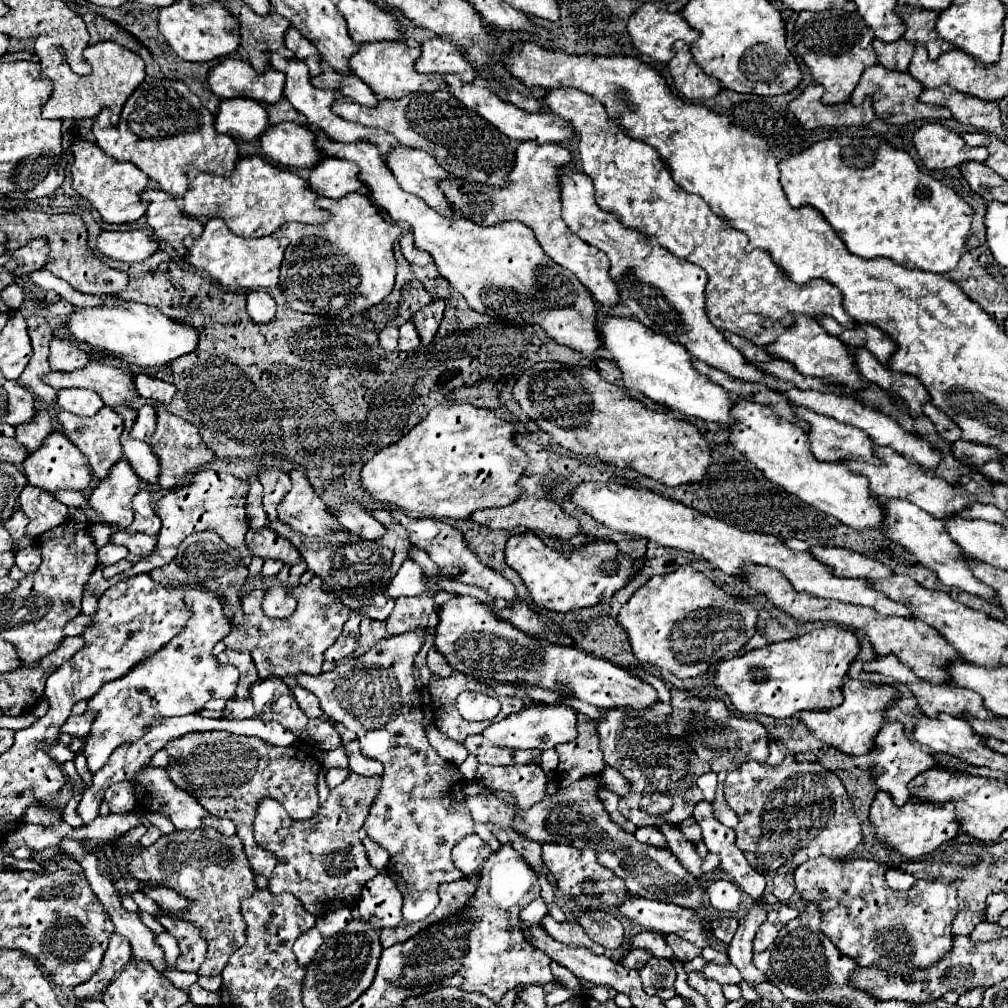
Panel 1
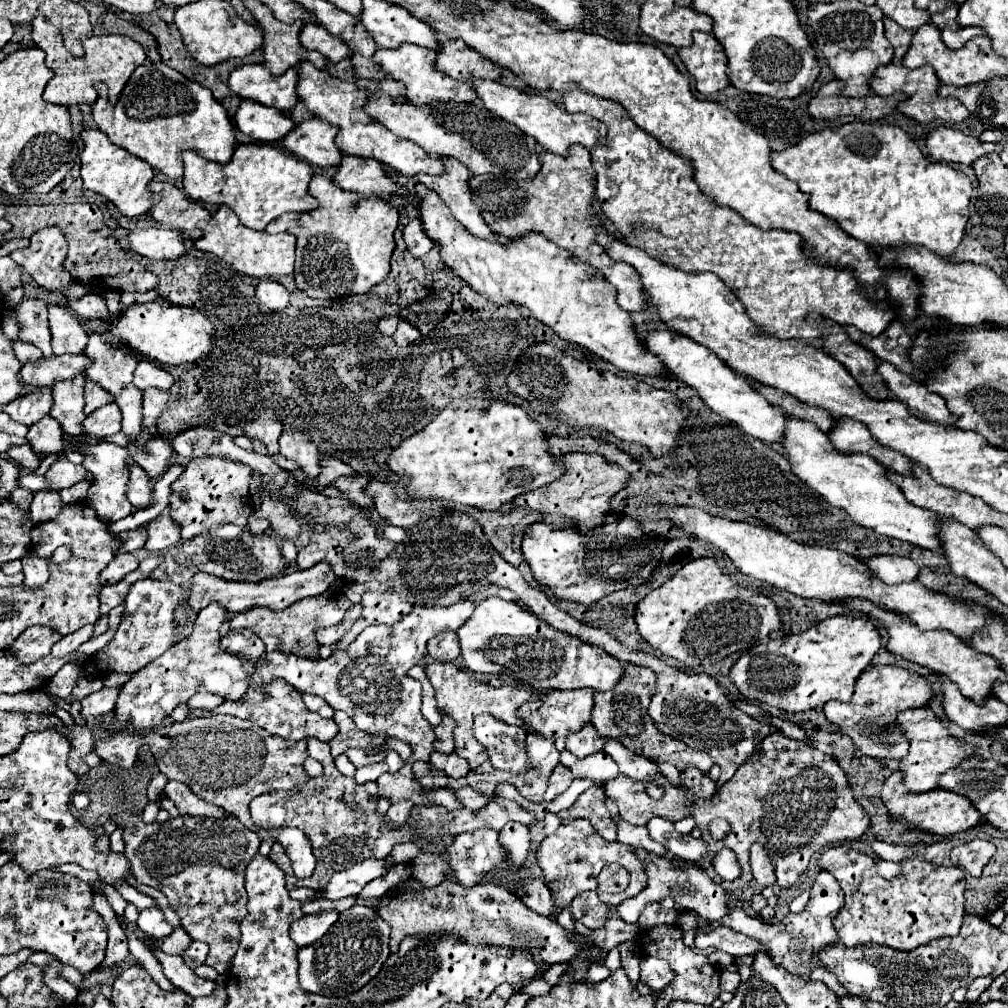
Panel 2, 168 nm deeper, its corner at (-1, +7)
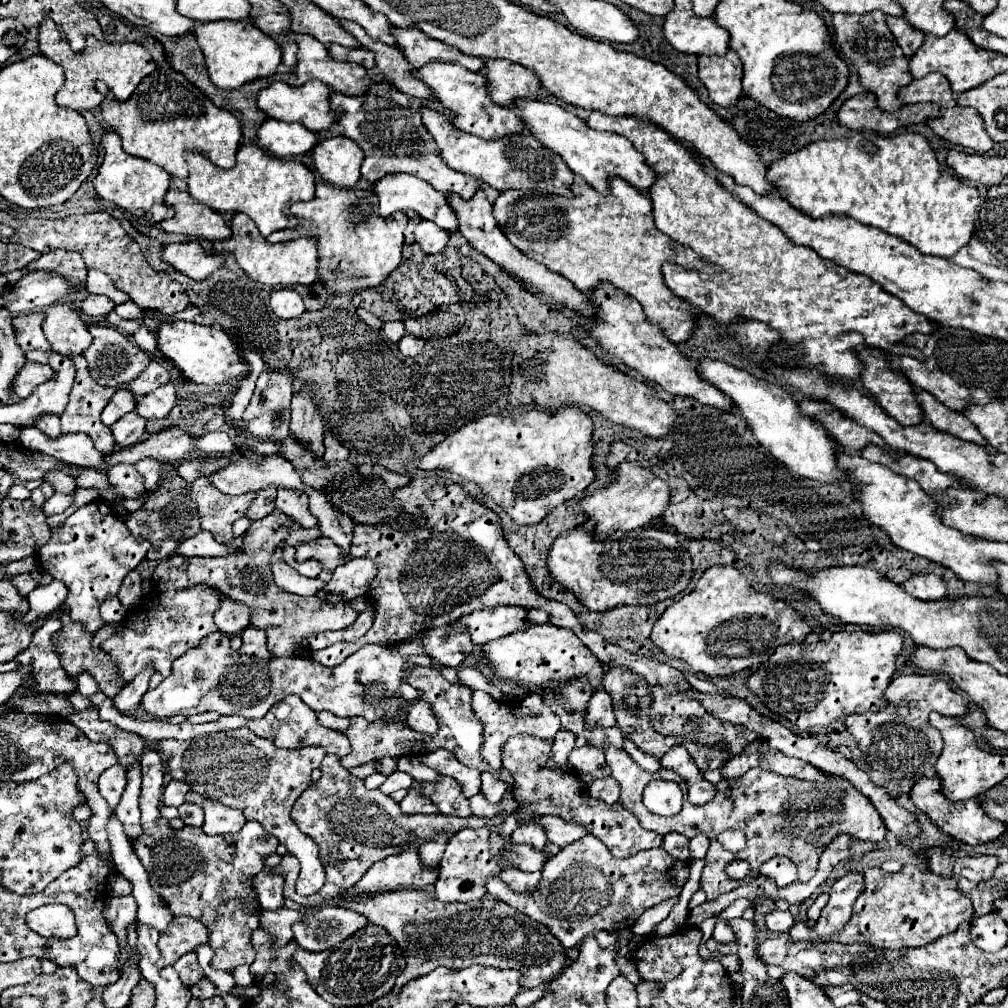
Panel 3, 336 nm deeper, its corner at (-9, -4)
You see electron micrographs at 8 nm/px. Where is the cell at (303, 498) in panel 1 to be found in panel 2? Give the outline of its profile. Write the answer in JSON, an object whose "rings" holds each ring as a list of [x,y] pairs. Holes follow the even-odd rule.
{"rings":[[[286,425],[280,437],[280,453],[288,459],[294,459],[296,463],[302,465],[304,473],[310,479],[316,479],[320,473],[320,465],[318,465],[318,449],[316,445],[312,445],[312,441],[308,441],[308,437],[302,435],[302,431],[298,431],[296,427]]]}

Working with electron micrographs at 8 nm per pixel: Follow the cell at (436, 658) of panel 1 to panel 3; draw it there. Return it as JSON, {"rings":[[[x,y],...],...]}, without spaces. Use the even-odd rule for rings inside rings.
{"rings":[[[448,626],[428,630],[424,636],[424,648],[428,656],[450,668],[460,668],[462,662],[474,652],[474,646],[464,632]]]}

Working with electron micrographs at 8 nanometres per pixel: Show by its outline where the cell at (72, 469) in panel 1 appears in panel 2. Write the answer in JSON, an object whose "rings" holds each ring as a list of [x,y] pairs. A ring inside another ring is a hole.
{"rings":[[[50,415],[42,417],[36,425],[32,425],[26,437],[28,437],[32,449],[36,453],[40,453],[40,457],[46,457],[50,453],[68,451],[68,443],[66,443],[64,431],[60,429],[58,421],[52,419]]]}

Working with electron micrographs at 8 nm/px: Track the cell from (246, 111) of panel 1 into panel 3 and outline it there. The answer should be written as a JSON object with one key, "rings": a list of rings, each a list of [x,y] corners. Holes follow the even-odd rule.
{"rings":[[[272,118],[264,120],[256,132],[258,146],[280,158],[306,154],[316,146],[316,134],[300,124],[276,122]]]}

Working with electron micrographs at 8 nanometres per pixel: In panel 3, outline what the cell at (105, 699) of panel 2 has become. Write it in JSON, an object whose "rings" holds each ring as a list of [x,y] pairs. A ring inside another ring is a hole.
{"rings":[[[146,668],[144,672],[140,672],[140,676],[136,676],[136,680],[132,680],[130,684],[126,684],[114,698],[114,708],[120,712],[120,714],[130,714],[132,710],[138,708],[140,704],[140,696],[148,690],[148,680],[152,676],[152,668]]]}

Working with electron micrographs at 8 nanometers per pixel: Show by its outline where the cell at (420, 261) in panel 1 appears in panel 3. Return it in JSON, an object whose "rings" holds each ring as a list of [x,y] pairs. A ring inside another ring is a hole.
{"rings":[[[422,220],[414,230],[414,238],[420,244],[424,254],[438,254],[438,252],[444,250],[444,246],[448,242],[448,232],[438,228],[432,222]]]}

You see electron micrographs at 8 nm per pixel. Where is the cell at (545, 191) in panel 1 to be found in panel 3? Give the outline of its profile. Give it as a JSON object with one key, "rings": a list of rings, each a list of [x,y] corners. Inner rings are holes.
{"rings":[[[610,176],[608,178],[610,196],[598,194],[586,182],[584,184],[574,182],[570,184],[570,190],[574,194],[574,200],[582,202],[582,206],[572,206],[562,212],[568,224],[562,228],[562,234],[556,240],[528,240],[512,230],[514,226],[508,224],[508,220],[512,220],[512,216],[520,216],[520,212],[512,212],[512,204],[516,202],[508,202],[508,190],[500,192],[500,196],[494,200],[492,212],[498,224],[504,224],[500,228],[506,234],[506,238],[532,260],[544,264],[552,272],[562,274],[578,290],[584,292],[592,290],[592,286],[596,286],[600,280],[612,282],[616,288],[622,288],[626,294],[630,294],[642,304],[648,322],[660,326],[660,330],[664,332],[664,336],[668,336],[670,342],[678,344],[688,340],[694,328],[696,310],[688,302],[670,292],[670,288],[664,284],[660,266],[662,262],[670,260],[684,268],[694,268],[694,270],[708,268],[710,272],[720,272],[720,268],[716,268],[714,264],[704,264],[692,248],[682,246],[670,240],[666,234],[662,234],[654,226],[650,200],[644,194],[640,194],[634,186],[630,186],[626,180]]]}

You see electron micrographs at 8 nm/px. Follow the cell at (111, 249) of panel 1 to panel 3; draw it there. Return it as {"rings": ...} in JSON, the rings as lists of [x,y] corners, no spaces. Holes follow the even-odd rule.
{"rings":[[[198,242],[168,244],[162,250],[162,260],[192,280],[208,278],[224,262],[224,258],[218,254],[208,256]]]}

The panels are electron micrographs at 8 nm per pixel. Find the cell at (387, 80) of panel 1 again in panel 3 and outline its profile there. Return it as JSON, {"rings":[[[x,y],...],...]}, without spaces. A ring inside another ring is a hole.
{"rings":[[[430,62],[430,64],[424,64],[418,70],[412,70],[412,76],[422,80],[432,90],[432,94],[438,98],[438,102],[454,114],[452,124],[456,128],[460,128],[468,134],[480,136],[480,138],[500,138],[500,136],[506,136],[506,134],[524,132],[524,126],[522,126],[520,118],[512,110],[506,110],[504,106],[488,100],[488,96],[484,92],[484,76],[482,74],[470,72],[470,70],[466,70],[464,66],[458,66],[458,64]]]}

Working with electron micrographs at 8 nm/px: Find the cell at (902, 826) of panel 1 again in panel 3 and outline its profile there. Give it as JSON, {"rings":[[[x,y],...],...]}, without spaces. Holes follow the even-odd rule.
{"rings":[[[936,776],[934,778],[920,778],[912,786],[912,790],[910,790],[910,800],[912,800],[912,804],[918,810],[922,810],[938,826],[938,830],[942,830],[950,838],[960,840],[964,844],[972,844],[972,846],[984,844],[984,842],[990,842],[990,840],[998,838],[1006,830],[1006,824],[1000,824],[998,820],[992,820],[992,818],[988,818],[984,814],[984,810],[980,808],[976,798],[964,800],[964,802],[950,802],[950,800],[946,800],[940,794],[940,782],[938,782]]]}

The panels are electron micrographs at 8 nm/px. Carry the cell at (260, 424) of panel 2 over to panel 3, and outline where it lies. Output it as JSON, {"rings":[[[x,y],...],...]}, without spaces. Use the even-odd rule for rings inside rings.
{"rings":[[[274,368],[264,370],[264,374],[256,382],[252,400],[242,414],[242,432],[244,434],[262,438],[262,440],[274,440],[274,442],[284,442],[288,438],[288,412],[290,412],[290,400],[294,396],[292,382],[294,382],[294,378],[290,374],[286,374],[284,370],[274,370]]]}

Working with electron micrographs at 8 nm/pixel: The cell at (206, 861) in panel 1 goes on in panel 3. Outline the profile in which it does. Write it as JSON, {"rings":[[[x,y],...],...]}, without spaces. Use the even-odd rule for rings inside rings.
{"rings":[[[146,750],[140,758],[142,766],[142,836],[132,842],[132,848],[144,864],[150,886],[168,904],[174,916],[190,916],[208,928],[208,944],[214,950],[210,966],[226,970],[254,960],[250,944],[252,932],[260,926],[260,906],[250,878],[264,868],[266,856],[276,852],[280,844],[276,836],[268,836],[258,822],[246,822],[236,834],[208,836],[202,828],[170,828],[158,812],[160,792],[164,786],[164,764],[156,750]]]}

